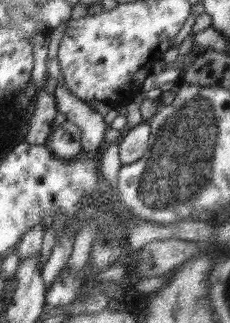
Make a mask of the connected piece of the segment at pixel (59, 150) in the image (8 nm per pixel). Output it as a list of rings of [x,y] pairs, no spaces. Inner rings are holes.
[[[64,121],[59,127],[52,128],[47,137],[47,147],[60,159],[70,159],[82,152],[81,130],[75,124]]]

